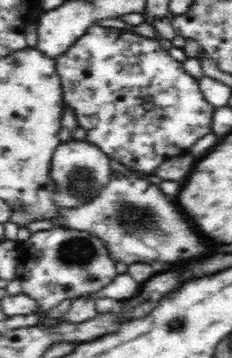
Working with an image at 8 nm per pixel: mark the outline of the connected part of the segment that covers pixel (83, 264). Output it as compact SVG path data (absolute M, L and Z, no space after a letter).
M58 226L48 230L41 230L30 235L29 240L18 245L20 262L17 264L20 282L24 282L22 292L38 302L37 312L44 314L56 308L66 298L78 298L98 292L100 288L108 286L116 278L114 262L108 256L108 248L92 231L77 230L74 227Z

